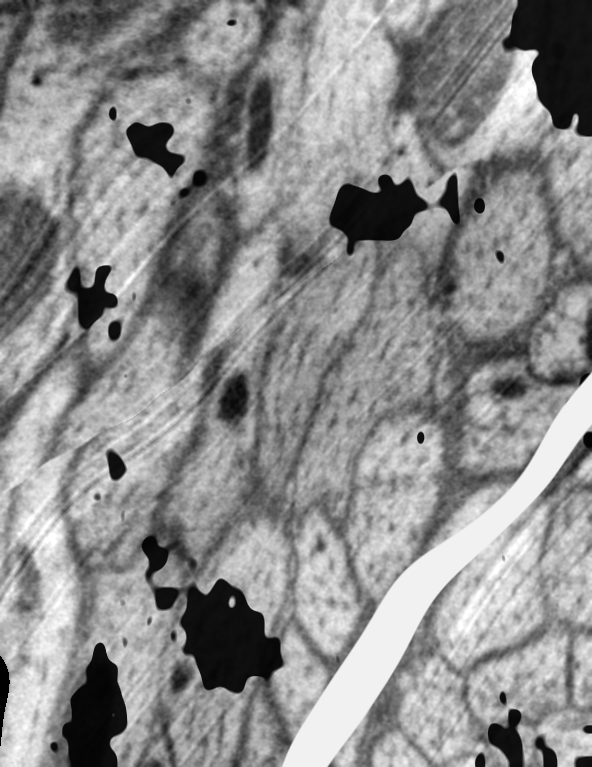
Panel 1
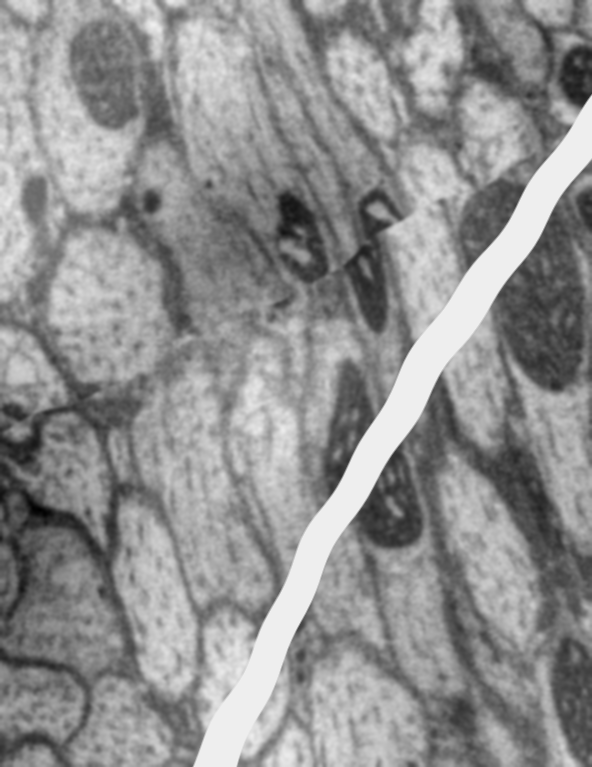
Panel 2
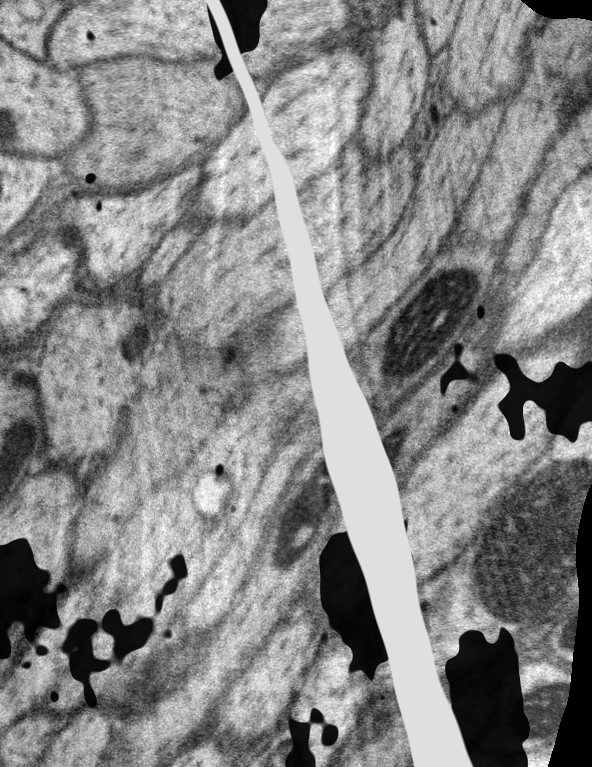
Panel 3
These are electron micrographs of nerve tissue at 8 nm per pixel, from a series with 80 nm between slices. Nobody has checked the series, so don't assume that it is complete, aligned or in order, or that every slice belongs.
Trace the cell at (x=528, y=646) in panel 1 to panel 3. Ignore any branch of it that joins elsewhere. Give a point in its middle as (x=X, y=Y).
(x=152, y=16)

